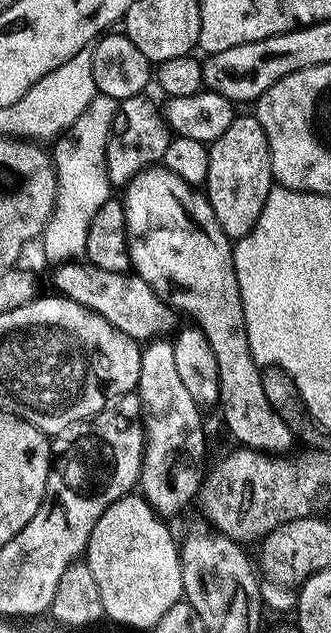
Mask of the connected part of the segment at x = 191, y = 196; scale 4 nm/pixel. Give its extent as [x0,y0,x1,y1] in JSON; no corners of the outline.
[123,164,294,451]

